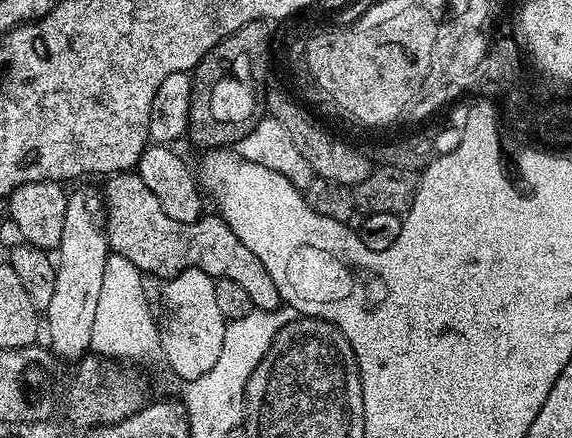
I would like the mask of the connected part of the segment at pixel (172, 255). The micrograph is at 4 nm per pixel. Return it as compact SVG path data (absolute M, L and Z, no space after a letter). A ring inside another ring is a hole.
M133 171L111 175L107 180L110 181L106 184L106 196L104 192L104 219L111 253L128 258L147 277L169 278L189 268L198 268L209 276L244 286L257 311L273 312L279 307L276 282L264 270L264 262L217 215L206 214L190 224L181 224L164 214L156 196Z

